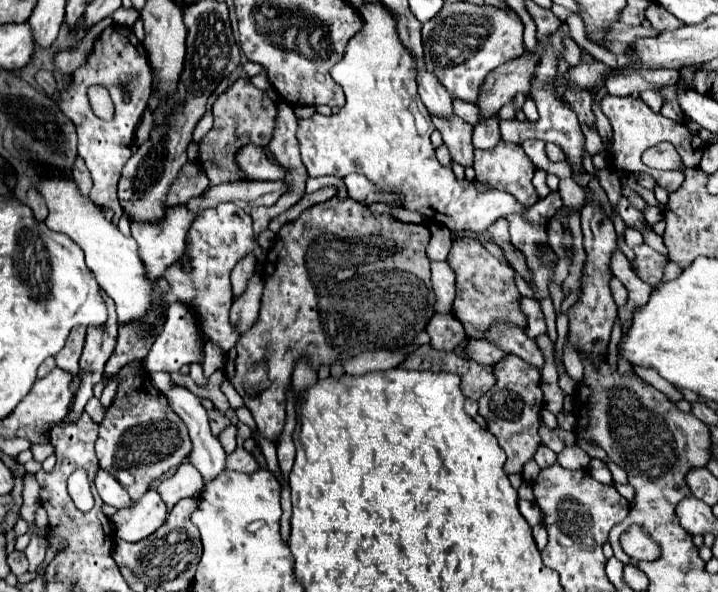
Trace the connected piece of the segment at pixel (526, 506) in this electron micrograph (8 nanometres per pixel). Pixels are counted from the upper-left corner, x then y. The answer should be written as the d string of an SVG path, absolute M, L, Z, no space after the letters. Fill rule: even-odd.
M521 499L519 501L519 511L521 511L521 515L527 519L527 523L531 525L531 527L535 527L535 525L539 525L541 523L541 509L533 503L533 501L525 501L525 499Z

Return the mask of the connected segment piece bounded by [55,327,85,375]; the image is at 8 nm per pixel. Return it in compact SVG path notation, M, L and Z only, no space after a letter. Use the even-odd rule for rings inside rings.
M73 327L73 331L69 333L69 339L65 343L65 347L59 351L59 355L55 357L57 367L75 375L79 371L79 359L81 359L81 351L83 351L83 339L85 339L85 327Z

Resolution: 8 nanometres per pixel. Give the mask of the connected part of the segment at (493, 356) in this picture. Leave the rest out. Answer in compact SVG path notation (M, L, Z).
M467 339L465 347L463 347L463 355L465 355L465 359L481 363L481 365L495 365L497 361L503 359L505 351L501 351L499 347L491 345L485 339Z

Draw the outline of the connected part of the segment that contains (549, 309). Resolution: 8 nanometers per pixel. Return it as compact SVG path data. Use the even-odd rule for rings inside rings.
M546 297L540 301L543 314L545 315L545 321L547 325L547 335L553 339L557 339L557 330L556 330L556 311L553 306L553 302L550 297Z

